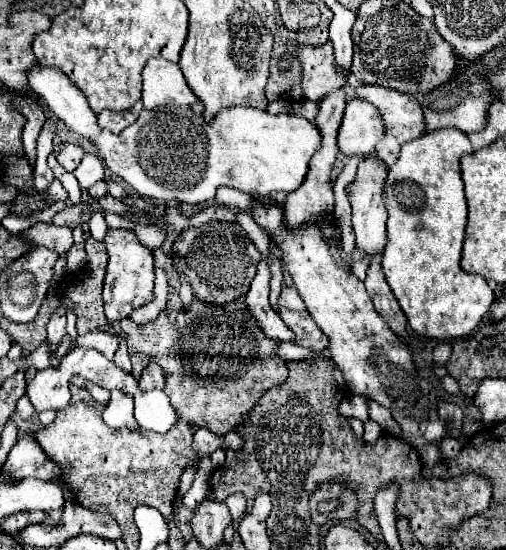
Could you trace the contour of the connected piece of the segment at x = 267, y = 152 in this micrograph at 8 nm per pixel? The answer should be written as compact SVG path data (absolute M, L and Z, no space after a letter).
M36 66L28 72L28 82L32 90L48 104L48 108L76 134L90 140L96 148L96 156L104 160L108 170L130 184L136 194L150 200L160 202L188 202L188 204L204 204L216 198L216 190L220 186L230 186L240 192L268 198L272 194L288 194L294 192L306 176L308 162L312 154L320 146L320 132L316 124L294 114L268 114L266 110L256 110L248 106L232 106L220 110L208 124L204 116L194 114L188 106L156 106L154 110L142 110L138 120L124 128L120 134L112 134L98 126L94 112L88 106L88 100L76 86L72 86L70 78L56 68Z

